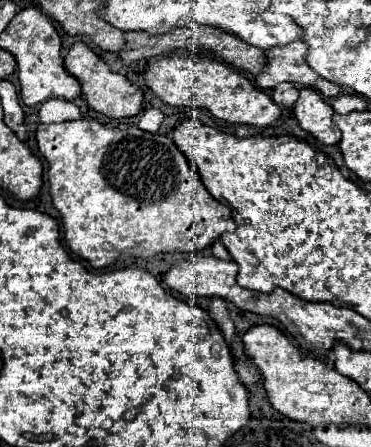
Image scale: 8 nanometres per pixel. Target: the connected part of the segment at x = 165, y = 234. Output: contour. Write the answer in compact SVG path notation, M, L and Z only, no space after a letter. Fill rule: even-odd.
M80 118L80 120L66 120L60 124L40 124L36 130L36 140L38 140L38 150L40 156L46 158L48 162L48 182L50 182L50 194L52 194L52 202L56 206L56 210L62 216L62 226L64 226L64 240L70 246L70 250L74 254L78 254L80 258L88 260L94 268L104 268L114 264L114 260L124 260L128 256L156 256L160 252L202 252L206 246L210 246L222 232L234 232L236 224L232 220L232 210L230 206L214 200L208 190L204 188L198 170L186 160L186 156L182 152L178 152L176 144L164 136L164 134L152 134L152 132L144 132L136 126L130 128L114 128L114 126L106 126L102 122L98 122L96 118Z

